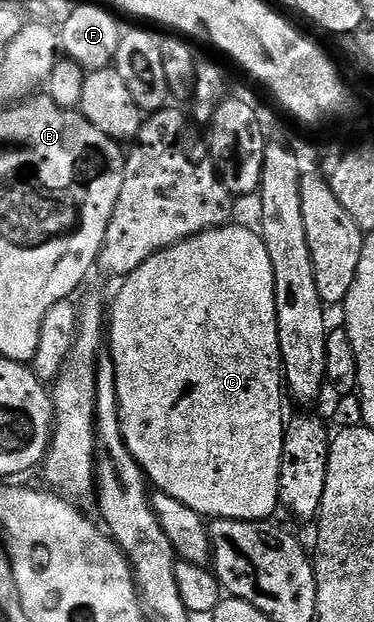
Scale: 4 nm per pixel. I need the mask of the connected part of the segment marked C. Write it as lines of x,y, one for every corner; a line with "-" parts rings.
214,227
210,231
205,231
199,235
194,235
190,239
180,241
168,249
156,252
140,269
136,269
132,274
125,276
121,280
122,288
118,291
118,296
114,299
114,307
108,311
108,354
114,358
114,368
116,369
116,393
118,394
118,419
122,422
122,436
126,442
126,448
132,453
132,457
142,467
147,480
163,495
176,497
188,509
200,513
207,520
215,519
239,519
240,521
263,521
269,520
274,510
279,510
280,500
278,497
278,482
280,481
280,461
282,460
282,450
284,449
284,433
286,423
282,419
282,395
284,399
284,372
282,369
282,354
280,353
280,341
278,340
278,326
276,325
276,289
274,288
274,278
272,277
272,260
268,258
268,249
264,245
261,234
257,230
249,231
246,227

